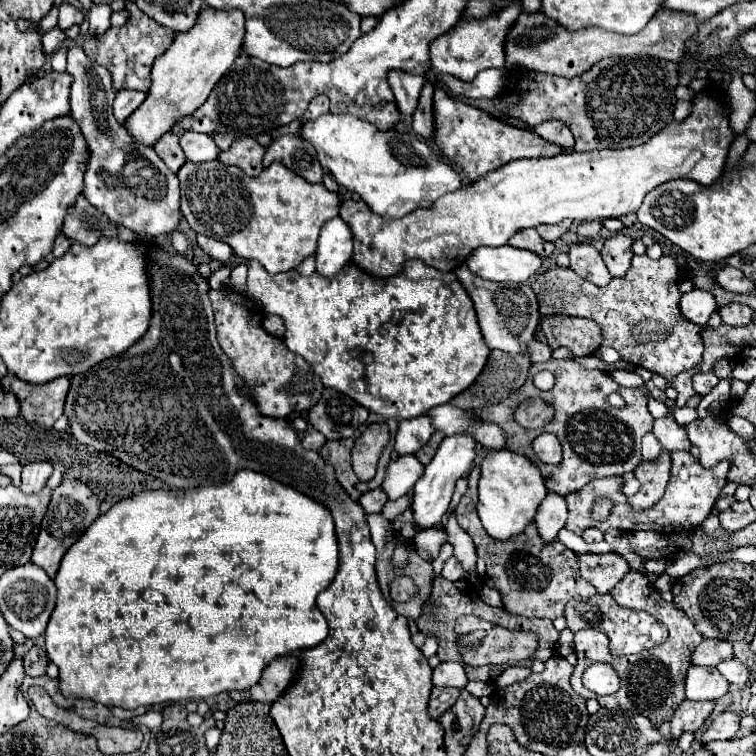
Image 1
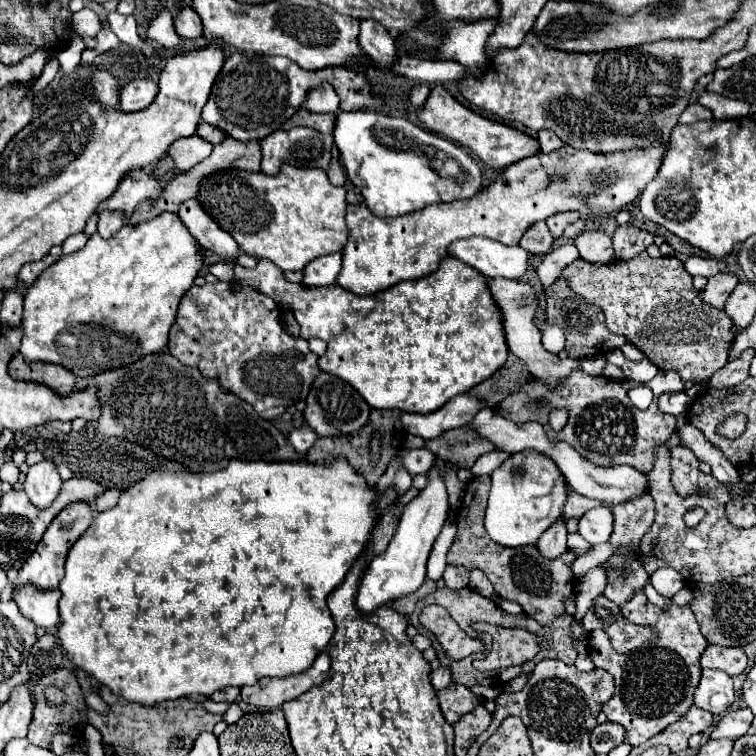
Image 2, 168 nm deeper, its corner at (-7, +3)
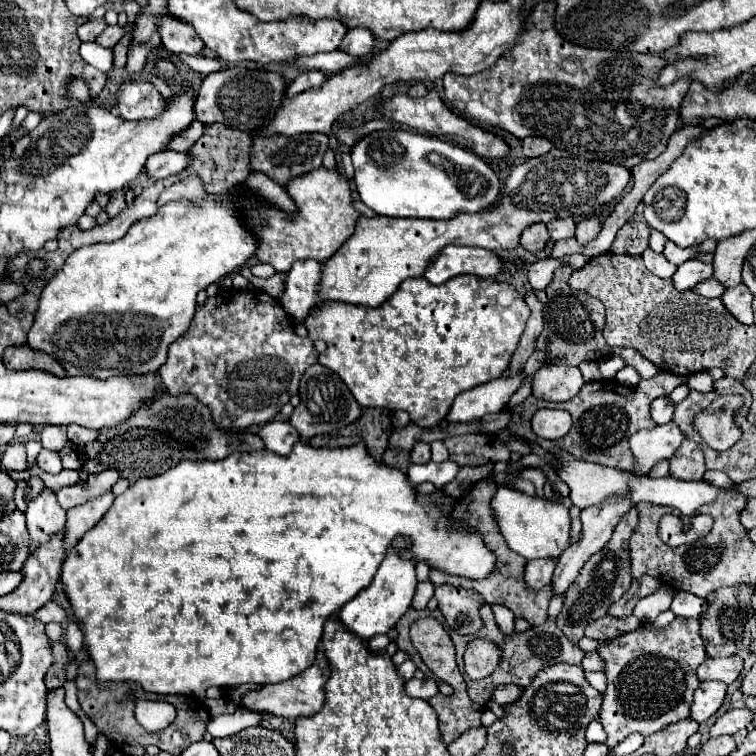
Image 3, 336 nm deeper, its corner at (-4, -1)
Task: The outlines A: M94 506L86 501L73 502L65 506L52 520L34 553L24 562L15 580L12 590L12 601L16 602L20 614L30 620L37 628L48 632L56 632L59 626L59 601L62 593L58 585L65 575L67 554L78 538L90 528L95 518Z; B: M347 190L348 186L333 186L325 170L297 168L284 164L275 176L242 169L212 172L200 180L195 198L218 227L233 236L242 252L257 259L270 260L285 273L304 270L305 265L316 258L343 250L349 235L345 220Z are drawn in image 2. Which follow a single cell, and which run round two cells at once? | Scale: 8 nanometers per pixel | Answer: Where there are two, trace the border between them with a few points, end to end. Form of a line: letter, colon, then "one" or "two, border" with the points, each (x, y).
A: two, border (15, 585), (28, 583), (36, 588), (57, 588)
B: one

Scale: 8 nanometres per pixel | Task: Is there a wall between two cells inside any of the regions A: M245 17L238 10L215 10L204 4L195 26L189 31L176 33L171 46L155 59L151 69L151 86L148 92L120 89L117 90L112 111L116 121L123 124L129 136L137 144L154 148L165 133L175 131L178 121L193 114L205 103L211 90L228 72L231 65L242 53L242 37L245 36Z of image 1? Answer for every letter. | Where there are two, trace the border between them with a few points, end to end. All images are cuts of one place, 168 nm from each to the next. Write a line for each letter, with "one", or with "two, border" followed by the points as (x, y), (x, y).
A: two, border (148, 92), (142, 103), (121, 123)

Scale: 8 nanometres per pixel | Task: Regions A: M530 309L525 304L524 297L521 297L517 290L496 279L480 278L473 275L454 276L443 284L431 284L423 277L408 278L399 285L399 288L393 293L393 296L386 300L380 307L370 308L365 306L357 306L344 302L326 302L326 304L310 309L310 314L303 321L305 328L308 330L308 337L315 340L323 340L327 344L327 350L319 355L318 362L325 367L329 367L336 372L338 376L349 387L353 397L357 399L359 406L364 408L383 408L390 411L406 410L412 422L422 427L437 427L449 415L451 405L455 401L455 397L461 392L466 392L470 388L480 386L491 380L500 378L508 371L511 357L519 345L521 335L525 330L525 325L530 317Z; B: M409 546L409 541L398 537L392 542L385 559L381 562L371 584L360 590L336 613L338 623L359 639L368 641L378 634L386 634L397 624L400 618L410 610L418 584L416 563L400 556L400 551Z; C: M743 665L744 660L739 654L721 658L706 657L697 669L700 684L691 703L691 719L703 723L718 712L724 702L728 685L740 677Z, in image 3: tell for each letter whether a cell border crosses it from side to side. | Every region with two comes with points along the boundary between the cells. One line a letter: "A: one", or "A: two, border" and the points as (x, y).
A: one
B: one
C: two, border (700, 682), (706, 679), (713, 679), (728, 684)

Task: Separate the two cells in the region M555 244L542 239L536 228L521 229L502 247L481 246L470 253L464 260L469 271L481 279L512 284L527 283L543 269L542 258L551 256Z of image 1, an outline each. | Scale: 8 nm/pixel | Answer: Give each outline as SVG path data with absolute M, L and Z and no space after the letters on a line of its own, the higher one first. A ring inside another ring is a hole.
M536 228L521 229L520 232L509 239L508 245L511 247L523 249L529 252L536 253L537 256L545 258L551 256L556 250L555 244L542 239Z
M503 245L502 247L481 246L470 253L468 258L464 260L469 271L481 277L481 279L512 284L527 283L543 269L542 257L536 253L523 249L511 247L511 245Z

